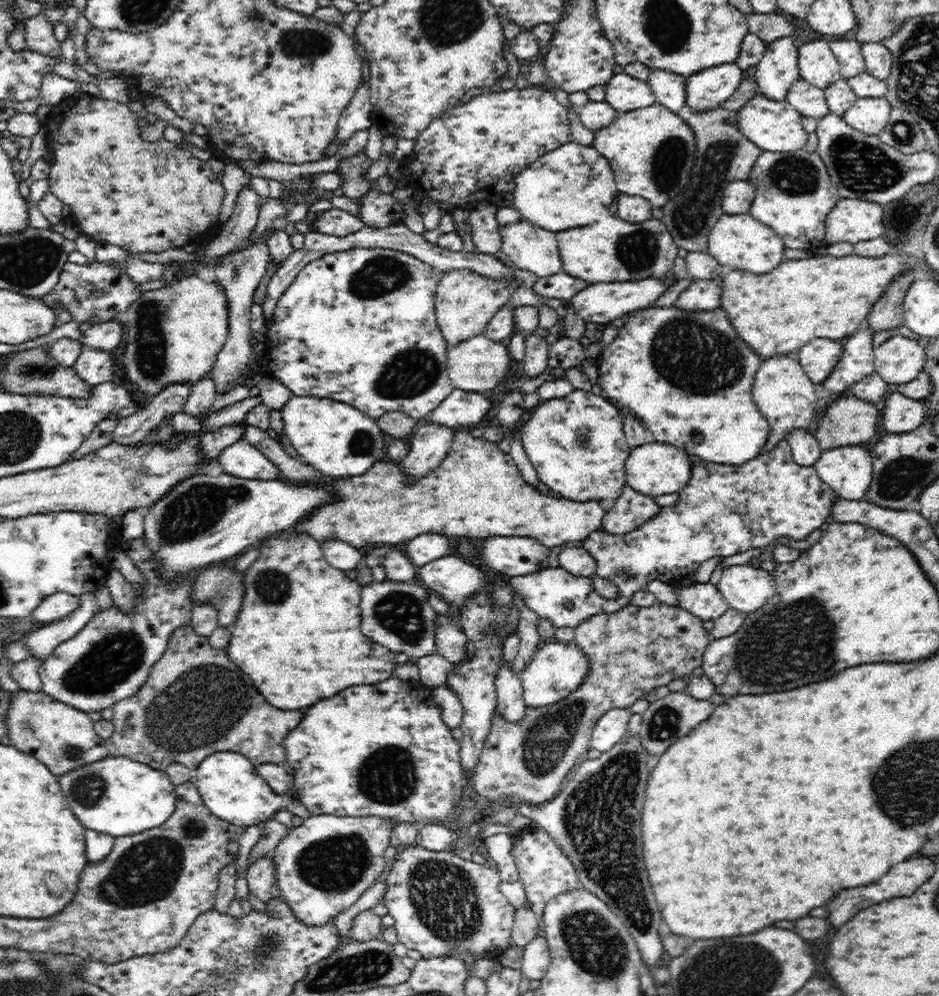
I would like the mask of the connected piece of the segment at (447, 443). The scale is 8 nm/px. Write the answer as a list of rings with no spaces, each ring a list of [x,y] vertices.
[[[423,423],[410,436],[408,454],[398,464],[411,478],[422,478],[434,470],[451,449],[456,428]]]

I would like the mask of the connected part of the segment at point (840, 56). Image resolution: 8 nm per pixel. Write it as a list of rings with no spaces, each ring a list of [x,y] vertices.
[[[829,39],[829,47],[840,63],[842,78],[850,78],[865,72],[865,60],[860,43],[856,39]]]

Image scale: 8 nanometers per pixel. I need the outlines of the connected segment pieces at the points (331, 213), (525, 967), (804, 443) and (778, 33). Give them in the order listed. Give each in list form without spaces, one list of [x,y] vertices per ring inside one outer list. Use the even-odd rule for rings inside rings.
[[[326,210],[325,212],[316,214],[314,222],[306,220],[310,231],[320,234],[342,237],[354,234],[362,230],[364,223],[356,215],[348,214],[344,210]]]
[[[540,930],[538,936],[525,946],[520,969],[524,978],[540,980],[547,973],[550,963],[548,943],[546,943],[542,930]]]
[[[807,427],[784,432],[784,441],[788,441],[792,456],[800,466],[816,464],[823,451],[818,439],[808,431]]]
[[[747,12],[747,23],[749,32],[759,36],[766,43],[794,34],[794,25],[790,20],[776,12],[770,14]]]

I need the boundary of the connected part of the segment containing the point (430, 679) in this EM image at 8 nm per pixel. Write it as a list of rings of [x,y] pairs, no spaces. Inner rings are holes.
[[[439,654],[424,656],[415,660],[419,670],[418,685],[423,686],[426,690],[431,690],[446,684],[446,680],[455,673],[457,664],[451,663],[448,659]]]

